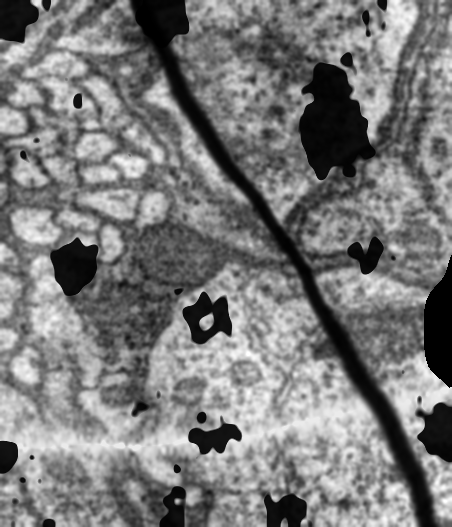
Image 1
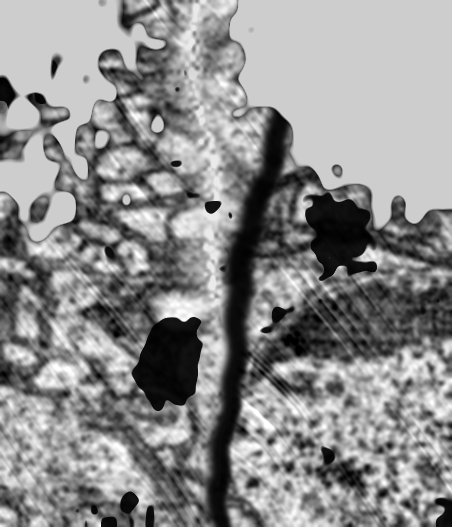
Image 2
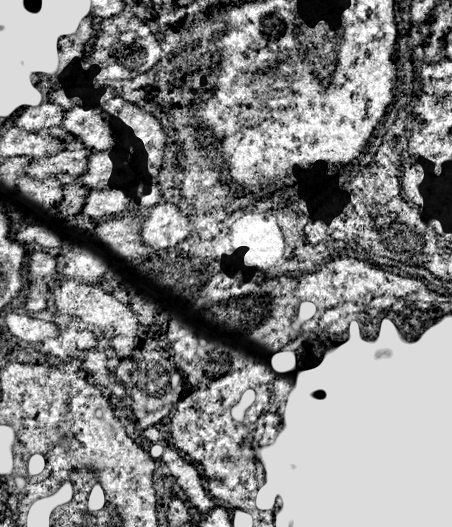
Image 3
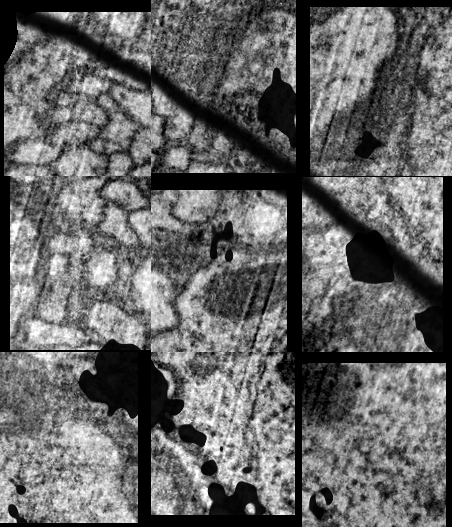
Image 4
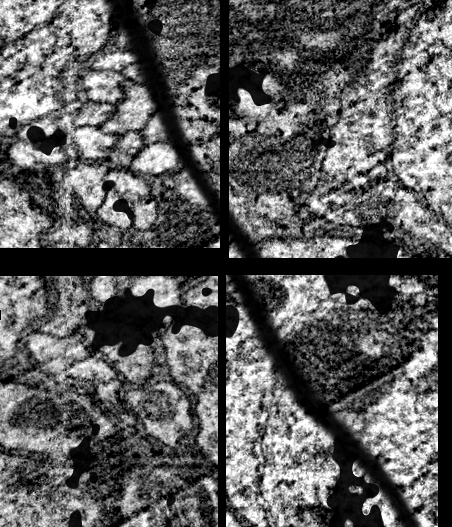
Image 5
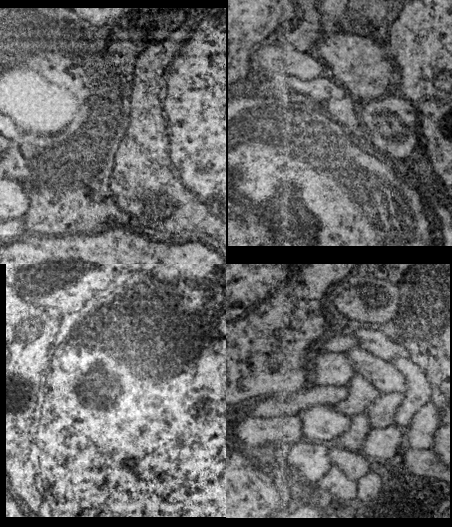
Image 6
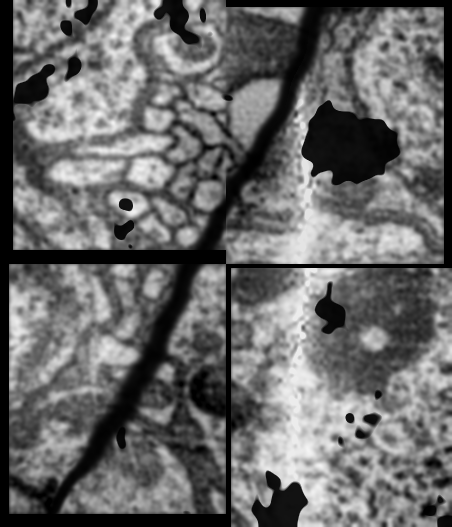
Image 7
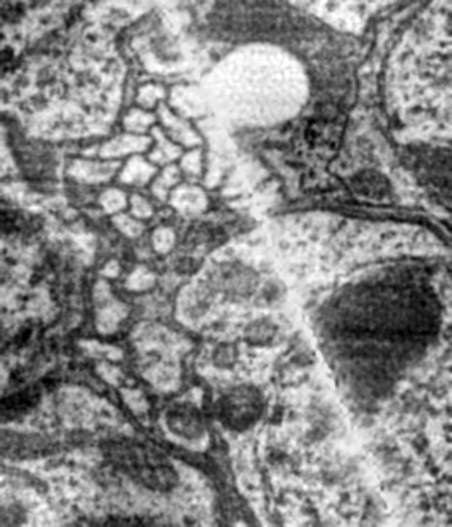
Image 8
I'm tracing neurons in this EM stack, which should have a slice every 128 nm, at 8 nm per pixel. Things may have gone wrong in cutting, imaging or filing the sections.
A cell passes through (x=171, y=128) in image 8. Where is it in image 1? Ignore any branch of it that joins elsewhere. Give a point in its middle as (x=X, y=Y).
(x=66, y=98)

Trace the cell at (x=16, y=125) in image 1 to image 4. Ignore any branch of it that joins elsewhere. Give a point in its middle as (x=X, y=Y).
(x=68, y=108)

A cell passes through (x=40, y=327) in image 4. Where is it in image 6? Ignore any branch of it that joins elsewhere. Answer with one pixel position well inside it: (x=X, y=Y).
(x=274, y=58)

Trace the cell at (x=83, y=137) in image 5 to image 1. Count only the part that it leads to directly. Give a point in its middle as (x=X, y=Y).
(x=26, y=171)

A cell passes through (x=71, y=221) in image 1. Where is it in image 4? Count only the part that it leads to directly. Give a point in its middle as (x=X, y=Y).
(x=126, y=195)

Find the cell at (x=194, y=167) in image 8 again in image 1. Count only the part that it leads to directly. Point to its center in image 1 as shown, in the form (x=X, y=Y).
(x=91, y=149)

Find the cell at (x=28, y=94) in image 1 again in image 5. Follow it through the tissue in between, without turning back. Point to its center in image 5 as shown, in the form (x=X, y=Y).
(x=119, y=60)

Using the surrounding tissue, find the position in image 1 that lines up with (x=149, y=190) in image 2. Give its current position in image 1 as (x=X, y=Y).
(x=131, y=172)

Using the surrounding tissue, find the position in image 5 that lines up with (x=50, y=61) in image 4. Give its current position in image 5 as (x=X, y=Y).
(x=43, y=43)

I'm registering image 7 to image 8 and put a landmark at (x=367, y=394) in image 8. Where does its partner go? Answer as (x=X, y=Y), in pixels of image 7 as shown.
(x=364, y=390)

